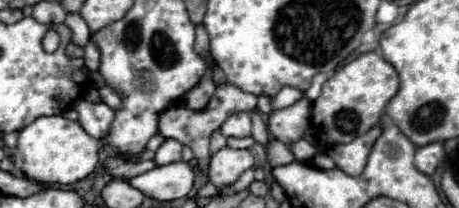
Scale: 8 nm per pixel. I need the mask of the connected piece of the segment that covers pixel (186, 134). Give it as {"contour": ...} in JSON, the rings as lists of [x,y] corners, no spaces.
{"contour":[[[221,84],[221,86],[217,86],[217,92],[213,94],[213,98],[211,98],[211,102],[209,102],[209,106],[205,110],[189,110],[189,108],[183,108],[183,106],[177,104],[177,106],[169,106],[163,112],[159,112],[159,134],[165,136],[165,138],[179,140],[181,144],[191,146],[199,170],[207,172],[209,158],[211,158],[211,152],[209,152],[209,138],[211,138],[211,134],[231,114],[235,114],[239,110],[253,112],[255,108],[257,108],[257,96],[255,94],[247,94],[247,92],[243,92],[243,90],[239,90],[237,86],[231,86],[231,84]]]}

